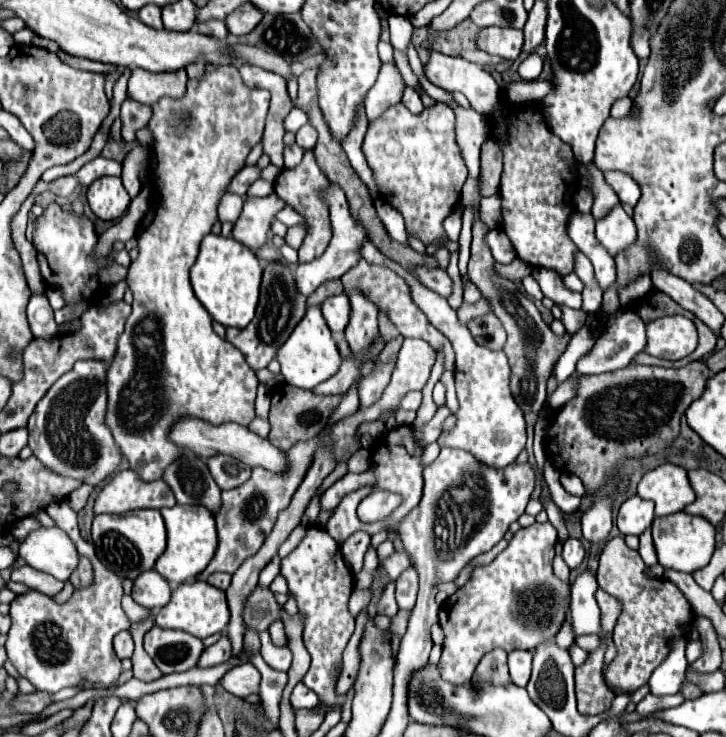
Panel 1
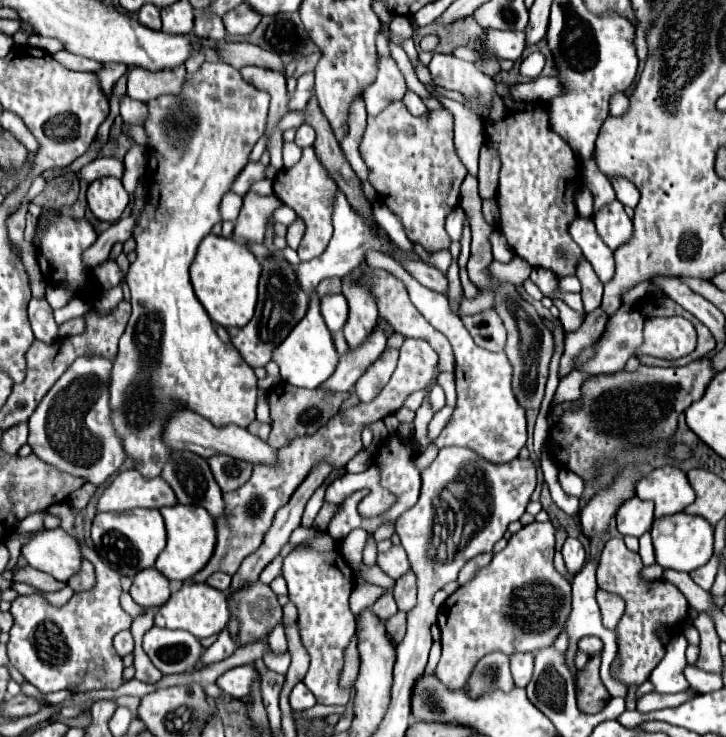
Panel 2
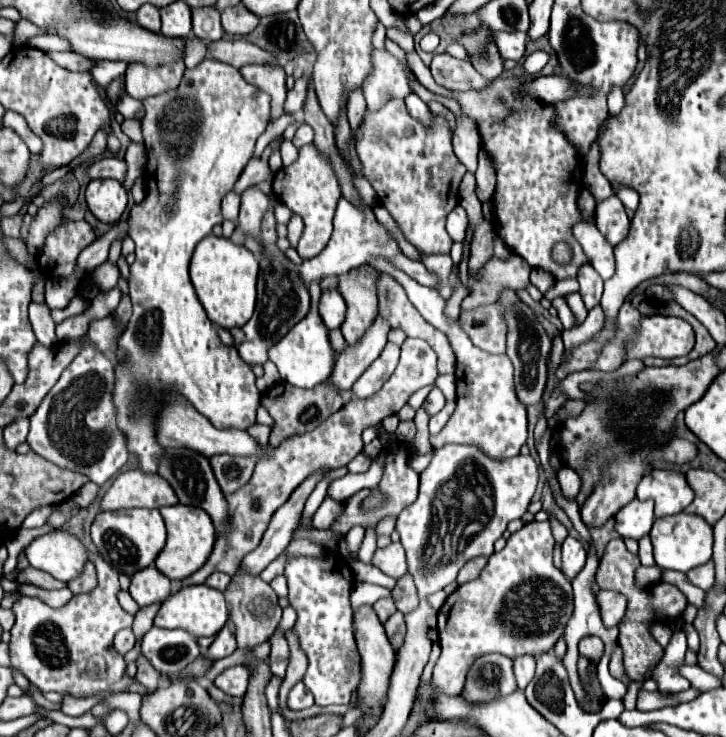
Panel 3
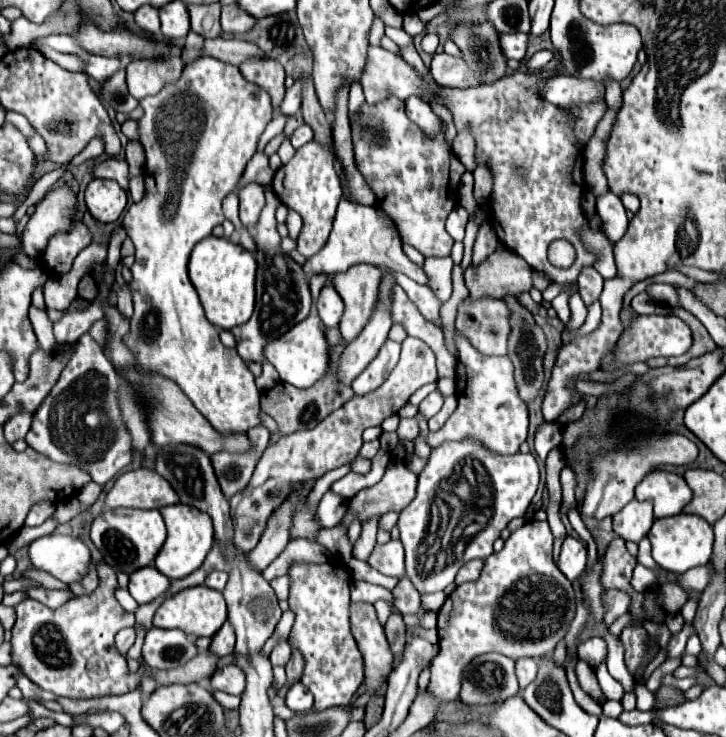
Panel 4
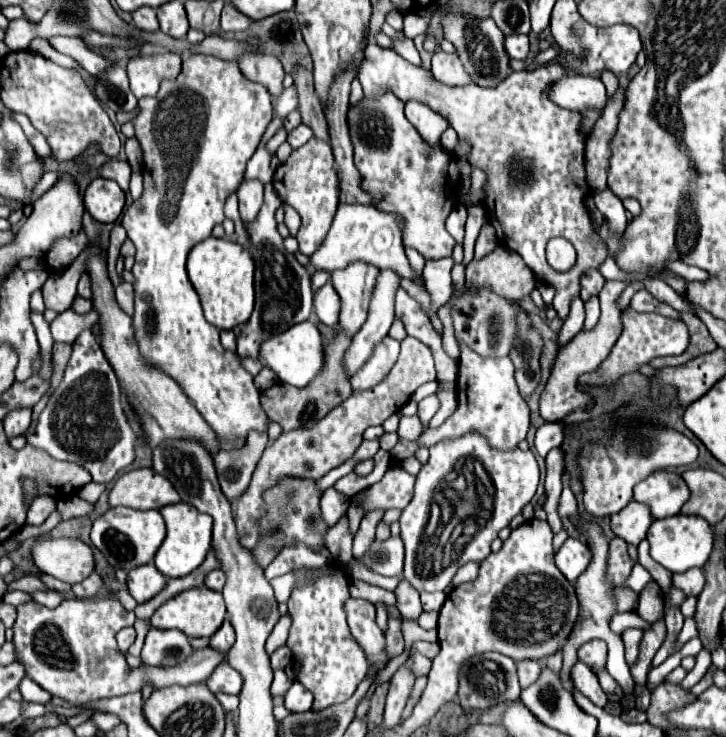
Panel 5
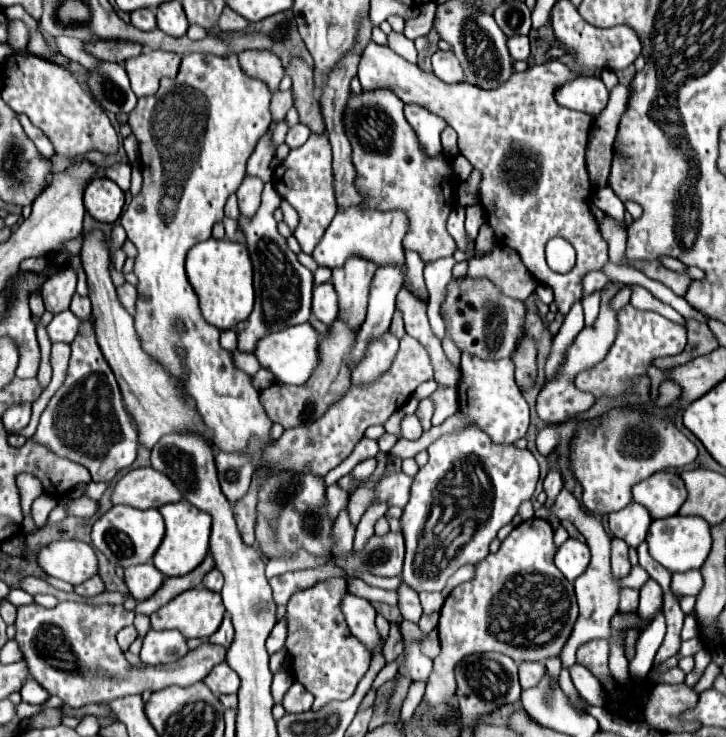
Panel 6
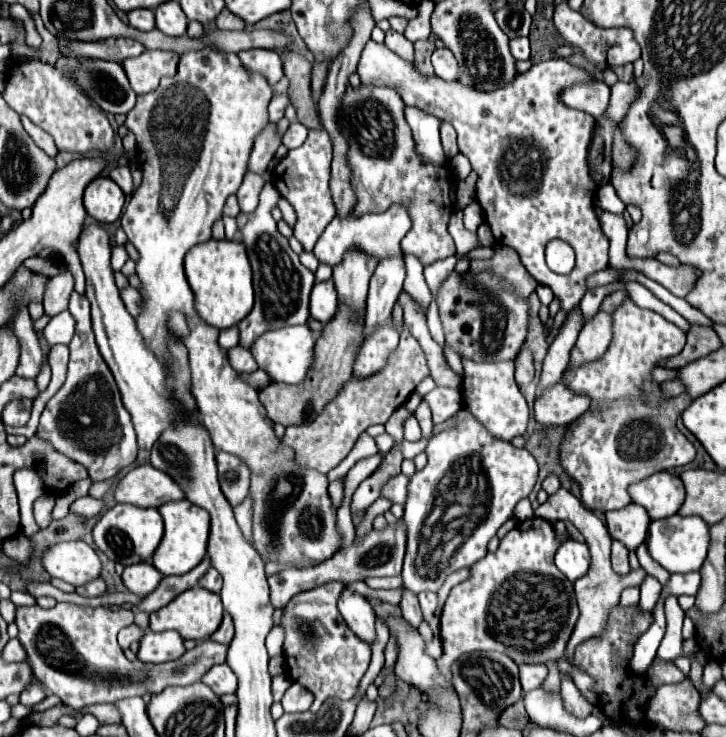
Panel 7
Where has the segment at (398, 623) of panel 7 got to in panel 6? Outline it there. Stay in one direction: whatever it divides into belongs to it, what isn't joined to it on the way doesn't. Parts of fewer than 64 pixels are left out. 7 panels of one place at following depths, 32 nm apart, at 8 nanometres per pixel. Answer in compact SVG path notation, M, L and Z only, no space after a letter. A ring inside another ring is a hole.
M404 640L404 652L406 652L406 660L398 668L398 672L410 676L412 680L428 682L428 676L432 672L432 660L420 652L418 640L412 640L412 642Z

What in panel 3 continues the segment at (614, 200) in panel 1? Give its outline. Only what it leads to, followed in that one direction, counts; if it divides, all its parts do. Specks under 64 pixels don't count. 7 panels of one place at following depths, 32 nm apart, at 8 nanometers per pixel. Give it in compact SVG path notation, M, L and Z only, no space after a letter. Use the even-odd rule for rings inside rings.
M594 142L592 150L588 152L588 156L584 158L584 184L586 188L594 194L596 198L596 204L604 202L606 198L614 196L614 190L612 190L612 184L608 182L608 178L600 172L598 168L598 158L600 158L600 152L598 152L598 144Z

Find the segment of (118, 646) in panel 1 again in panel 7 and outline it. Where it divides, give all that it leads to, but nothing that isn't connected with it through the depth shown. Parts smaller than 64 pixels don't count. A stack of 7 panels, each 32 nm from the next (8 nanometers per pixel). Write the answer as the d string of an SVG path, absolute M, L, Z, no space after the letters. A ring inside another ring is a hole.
M132 624L132 626L120 630L120 634L118 634L118 644L122 646L122 650L128 650L128 646L130 646L132 642L140 640L140 638L142 638L142 630L140 630L136 624Z

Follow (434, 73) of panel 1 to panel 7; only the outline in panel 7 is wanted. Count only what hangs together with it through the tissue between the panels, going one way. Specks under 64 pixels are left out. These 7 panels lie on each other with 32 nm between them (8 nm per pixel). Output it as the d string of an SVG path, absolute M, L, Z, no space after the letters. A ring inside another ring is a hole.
M438 48L432 54L432 66L434 66L436 76L442 78L442 80L446 80L446 82L456 82L458 76L460 76L458 62L456 62L454 54L448 48Z

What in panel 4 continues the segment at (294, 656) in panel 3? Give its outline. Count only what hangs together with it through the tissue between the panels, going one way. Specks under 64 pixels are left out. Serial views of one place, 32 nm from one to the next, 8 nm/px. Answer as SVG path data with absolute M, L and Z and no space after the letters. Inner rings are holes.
M292 646L292 658L290 658L290 662L286 664L286 686L282 686L282 690L278 692L278 696L280 696L282 700L286 698L286 690L302 678L304 666L306 666L304 656L300 654L300 650L298 650L298 648L294 648L294 646Z

